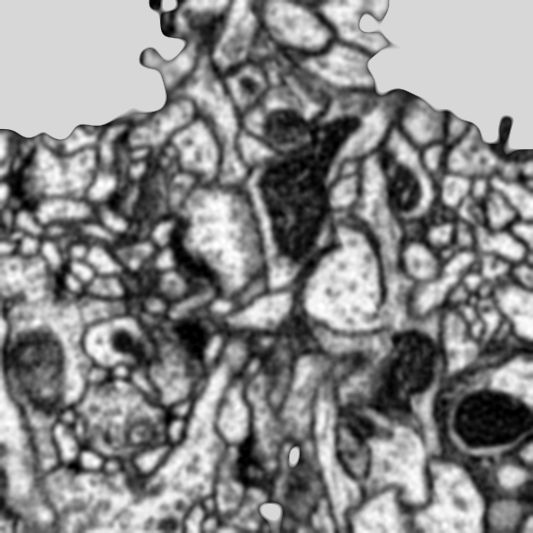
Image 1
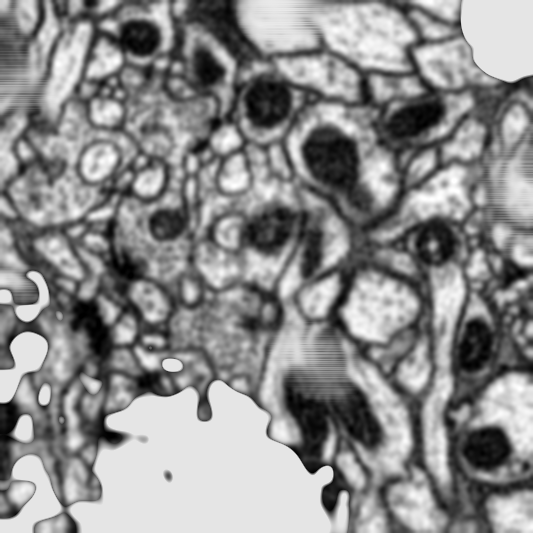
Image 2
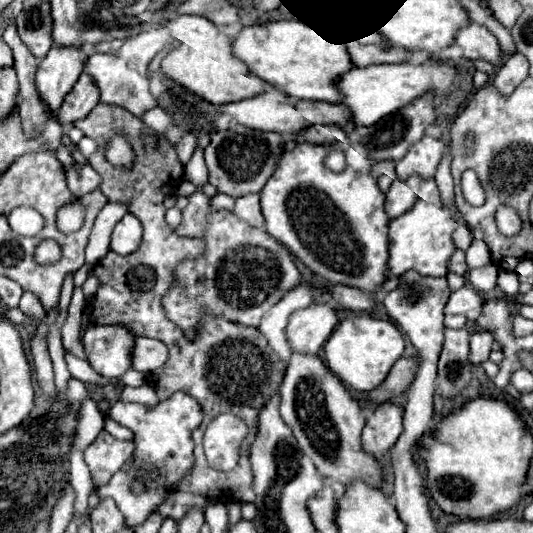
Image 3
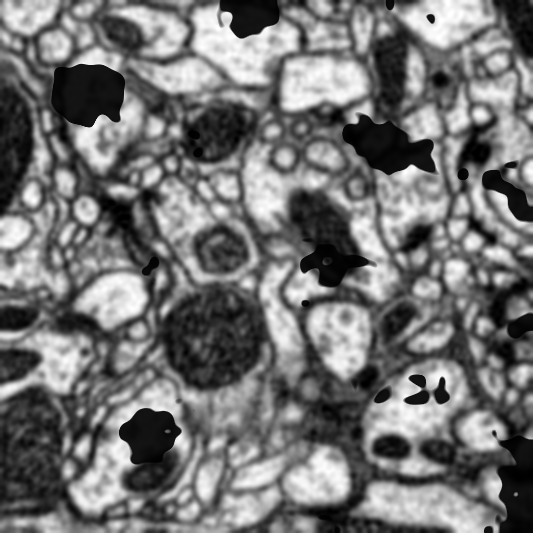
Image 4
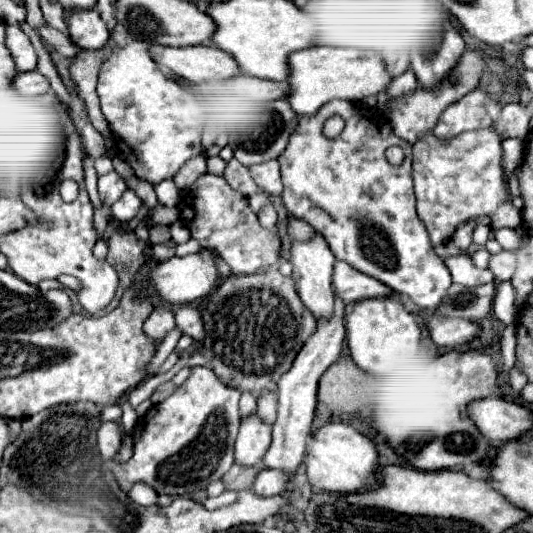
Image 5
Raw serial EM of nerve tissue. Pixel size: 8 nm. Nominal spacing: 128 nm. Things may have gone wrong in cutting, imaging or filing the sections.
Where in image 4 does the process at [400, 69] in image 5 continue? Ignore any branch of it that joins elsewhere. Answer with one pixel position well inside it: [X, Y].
[361, 25]

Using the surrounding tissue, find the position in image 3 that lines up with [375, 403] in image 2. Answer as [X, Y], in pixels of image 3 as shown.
[356, 447]

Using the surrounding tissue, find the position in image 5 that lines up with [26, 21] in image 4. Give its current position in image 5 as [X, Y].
[68, 13]

